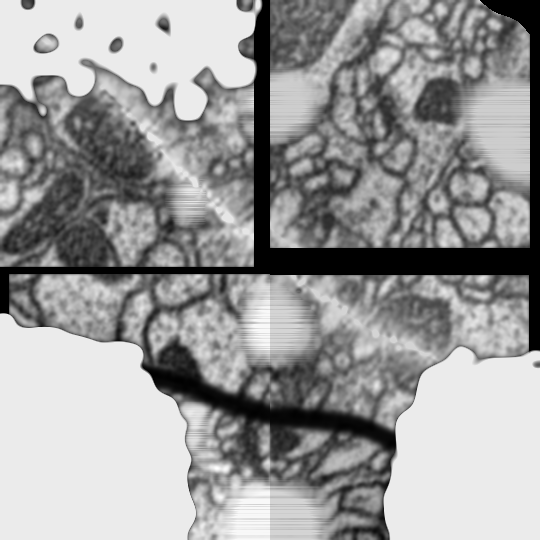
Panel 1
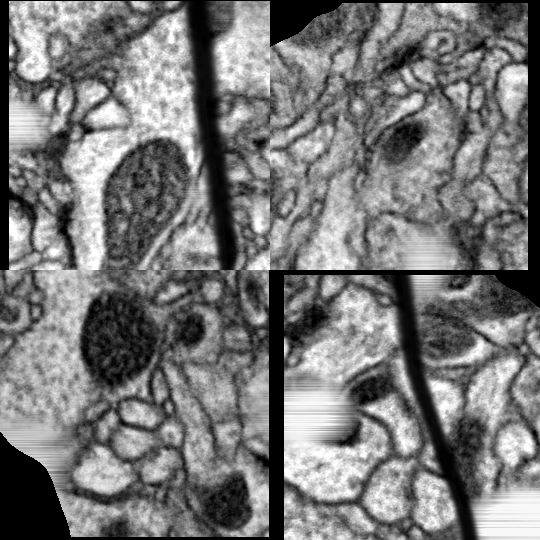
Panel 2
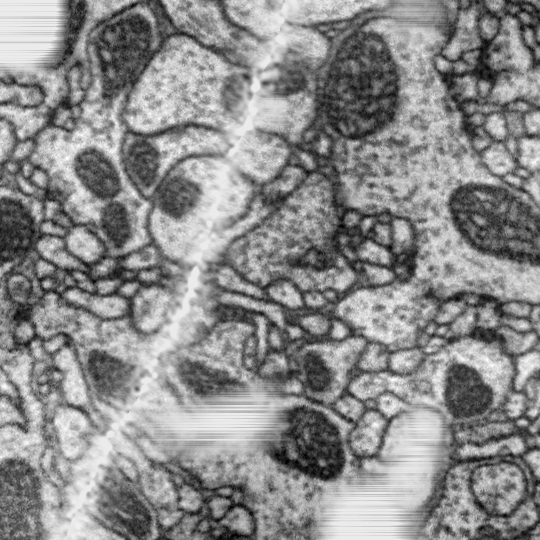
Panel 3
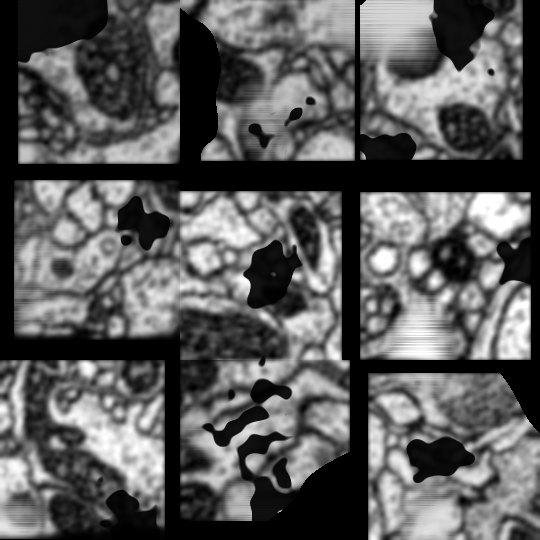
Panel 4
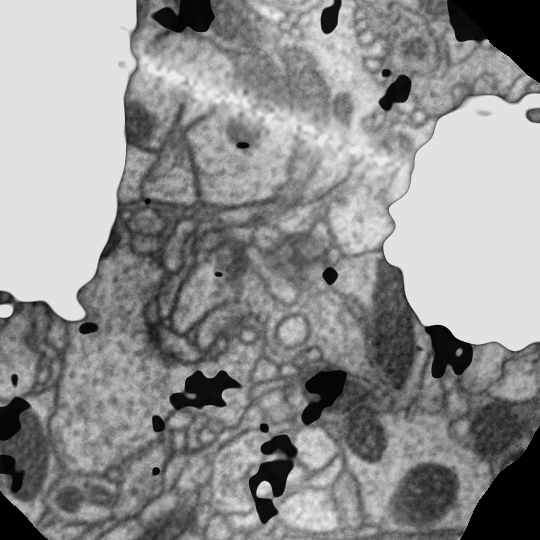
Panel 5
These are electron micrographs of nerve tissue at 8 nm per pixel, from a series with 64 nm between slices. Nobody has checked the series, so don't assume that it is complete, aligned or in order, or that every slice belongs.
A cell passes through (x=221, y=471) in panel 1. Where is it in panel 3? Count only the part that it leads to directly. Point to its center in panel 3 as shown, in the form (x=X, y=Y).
(x=43, y=269)

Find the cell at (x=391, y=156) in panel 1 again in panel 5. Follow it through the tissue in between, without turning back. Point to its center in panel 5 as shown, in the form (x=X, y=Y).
(x=252, y=419)

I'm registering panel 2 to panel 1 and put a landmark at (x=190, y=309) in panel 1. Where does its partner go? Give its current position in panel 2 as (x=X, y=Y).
(x=359, y=475)

